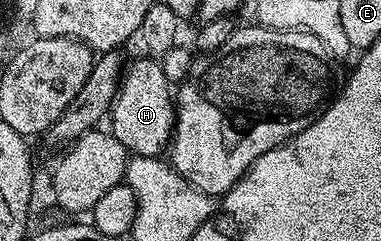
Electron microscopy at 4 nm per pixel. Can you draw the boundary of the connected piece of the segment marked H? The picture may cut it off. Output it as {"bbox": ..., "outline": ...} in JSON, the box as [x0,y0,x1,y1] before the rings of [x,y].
{"bbox":[109,58,175,157],"outline":[[[142,58],[126,65],[123,79],[119,82],[119,92],[111,101],[109,113],[109,131],[111,135],[121,142],[121,146],[127,148],[131,156],[153,156],[162,157],[168,151],[171,143],[171,133],[175,131],[175,106],[173,103],[173,84],[167,81],[163,68],[158,59]]]}

